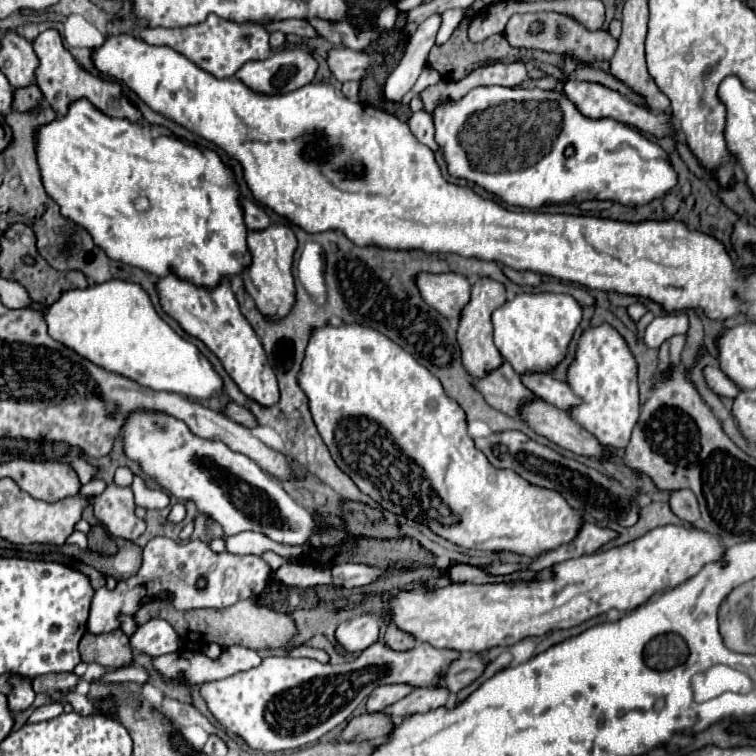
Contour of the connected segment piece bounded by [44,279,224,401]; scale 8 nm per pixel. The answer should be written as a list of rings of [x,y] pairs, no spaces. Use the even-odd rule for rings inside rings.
[[[112,279],[88,289],[66,291],[46,313],[52,339],[74,349],[98,367],[124,375],[142,387],[184,395],[190,401],[206,401],[224,393],[224,381],[198,347],[182,339],[154,311],[150,297],[136,283]]]

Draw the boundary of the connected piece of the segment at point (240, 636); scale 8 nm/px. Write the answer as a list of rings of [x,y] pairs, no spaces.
[[[154,599],[154,601],[148,601],[146,605],[142,605],[134,613],[134,621],[138,625],[142,625],[150,619],[166,619],[182,639],[190,639],[196,643],[218,643],[220,647],[244,645],[244,647],[250,647],[256,651],[290,647],[290,643],[294,641],[294,635],[296,635],[296,623],[290,615],[286,617],[286,613],[276,613],[274,609],[256,605],[254,599],[238,601],[224,609],[198,609],[198,611],[178,611],[178,609],[174,609],[172,603],[168,603],[164,599]]]

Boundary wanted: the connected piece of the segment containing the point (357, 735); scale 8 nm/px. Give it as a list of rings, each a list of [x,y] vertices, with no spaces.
[[[364,713],[354,717],[338,739],[346,741],[380,741],[394,729],[392,719],[386,713]]]

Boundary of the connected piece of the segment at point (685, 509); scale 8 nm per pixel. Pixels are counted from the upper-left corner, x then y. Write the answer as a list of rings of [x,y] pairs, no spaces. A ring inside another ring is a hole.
[[[678,489],[670,495],[670,507],[672,511],[688,521],[688,523],[694,523],[698,517],[700,517],[700,511],[698,511],[698,501],[694,497],[694,493],[690,489]]]

